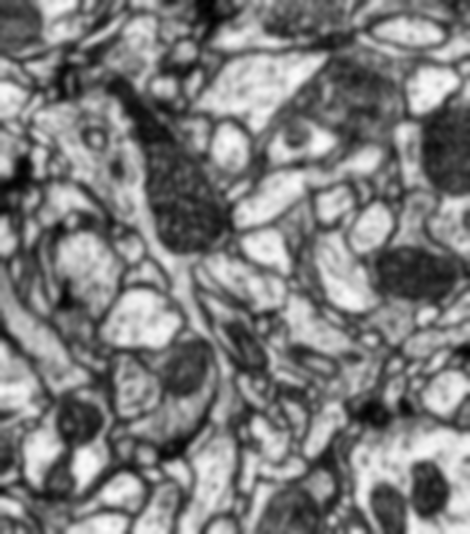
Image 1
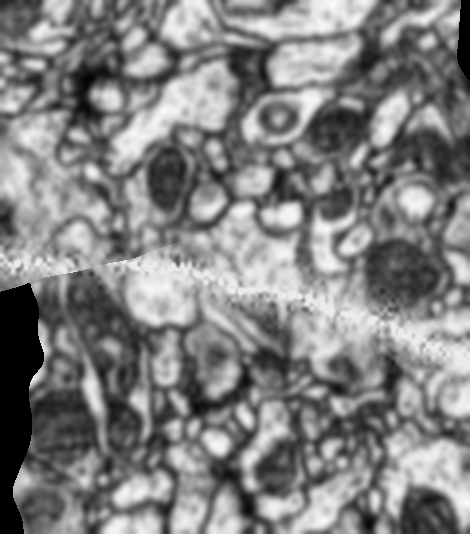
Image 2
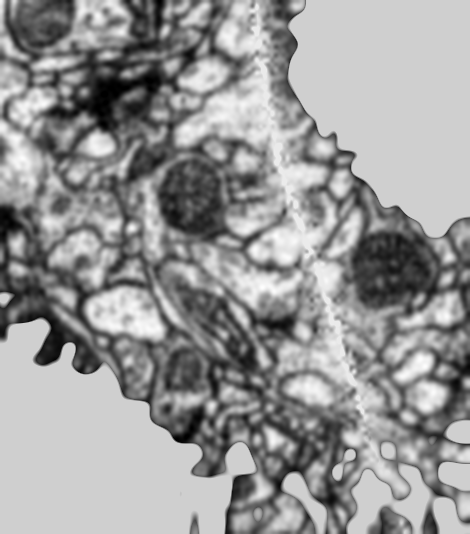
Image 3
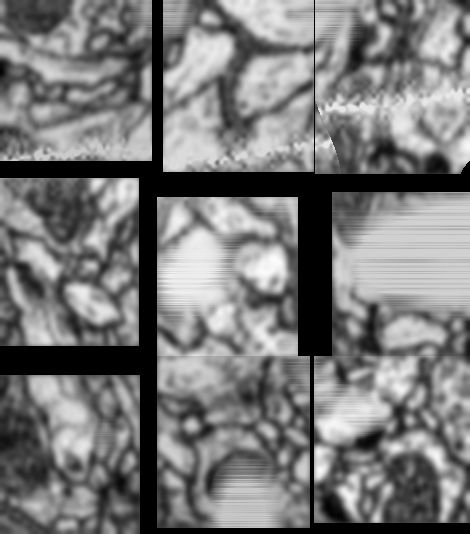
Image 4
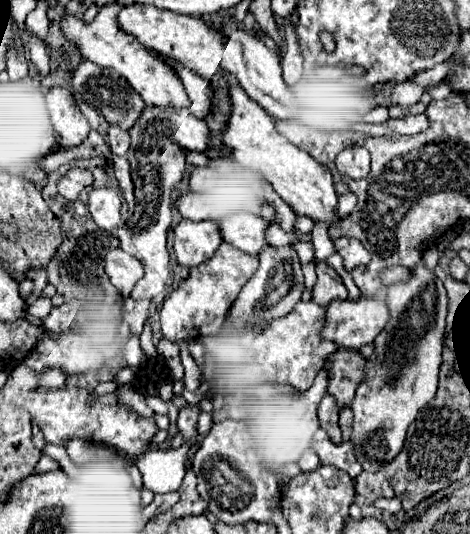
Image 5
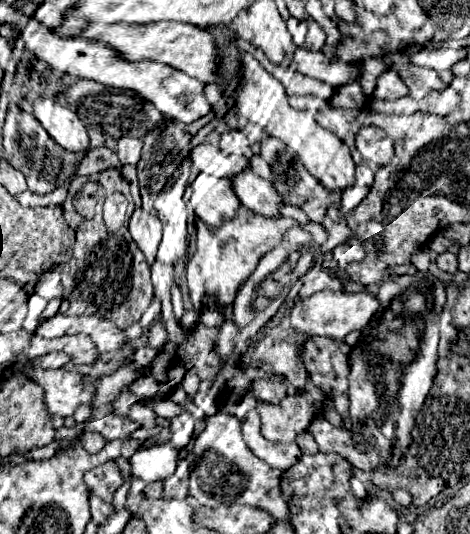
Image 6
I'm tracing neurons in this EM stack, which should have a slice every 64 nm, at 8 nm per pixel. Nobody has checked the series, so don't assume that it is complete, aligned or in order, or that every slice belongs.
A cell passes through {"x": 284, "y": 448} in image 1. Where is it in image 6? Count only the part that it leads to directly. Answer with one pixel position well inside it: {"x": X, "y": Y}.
{"x": 225, "y": 476}

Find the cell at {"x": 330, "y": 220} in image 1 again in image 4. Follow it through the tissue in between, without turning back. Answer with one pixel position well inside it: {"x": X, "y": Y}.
{"x": 366, "y": 126}

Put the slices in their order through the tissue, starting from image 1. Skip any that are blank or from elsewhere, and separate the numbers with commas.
1, 3, 2, 6, 5, 4

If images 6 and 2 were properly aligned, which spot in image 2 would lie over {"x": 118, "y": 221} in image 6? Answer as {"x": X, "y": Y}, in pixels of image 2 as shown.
{"x": 385, "y": 230}

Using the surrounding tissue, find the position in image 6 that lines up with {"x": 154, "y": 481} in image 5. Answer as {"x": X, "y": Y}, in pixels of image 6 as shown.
{"x": 140, "y": 475}

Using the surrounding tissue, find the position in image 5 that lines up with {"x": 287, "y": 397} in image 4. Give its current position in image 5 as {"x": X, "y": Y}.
{"x": 185, "y": 392}

